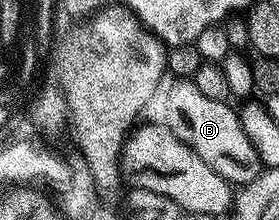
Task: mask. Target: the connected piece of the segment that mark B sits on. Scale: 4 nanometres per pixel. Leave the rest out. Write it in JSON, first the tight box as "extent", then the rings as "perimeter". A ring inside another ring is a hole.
{"extent":[149,76,261,184],"perimeter":[[[164,76],[151,97],[149,114],[169,128],[177,140],[193,148],[193,152],[197,152],[197,156],[201,156],[201,160],[205,160],[205,164],[209,164],[209,168],[227,182],[246,184],[261,173],[259,153],[245,136],[236,107],[227,102],[209,100],[209,96],[204,96],[192,79]]]}

